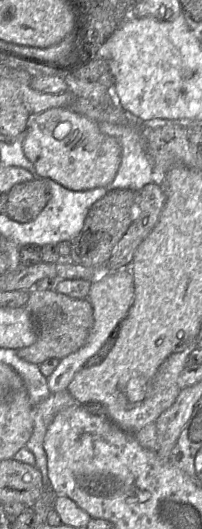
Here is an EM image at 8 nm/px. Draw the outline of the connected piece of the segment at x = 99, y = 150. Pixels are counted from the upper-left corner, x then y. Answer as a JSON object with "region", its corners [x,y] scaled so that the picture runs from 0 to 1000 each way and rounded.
{"region":[[[257,204],[149,217],[109,278],[193,335],[366,361],[530,350],[569,335],[599,306],[589,268],[505,251],[485,231],[342,204]]]}

